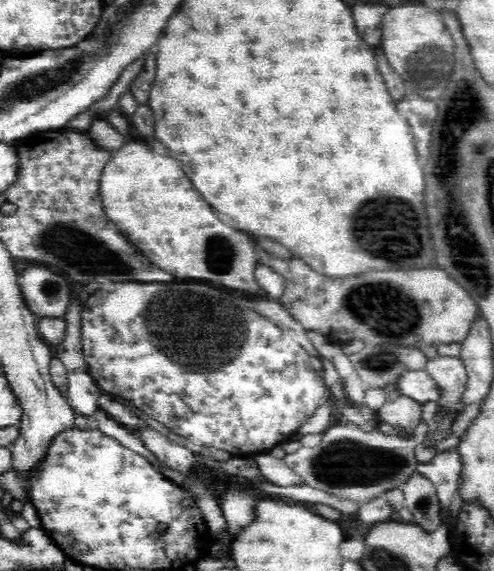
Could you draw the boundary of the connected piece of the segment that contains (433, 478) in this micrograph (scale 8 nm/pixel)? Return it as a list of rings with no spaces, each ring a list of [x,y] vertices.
[[[457,446],[441,450],[429,464],[418,464],[414,474],[430,480],[436,488],[443,511],[445,511],[459,489],[461,475],[463,474],[462,453]]]

